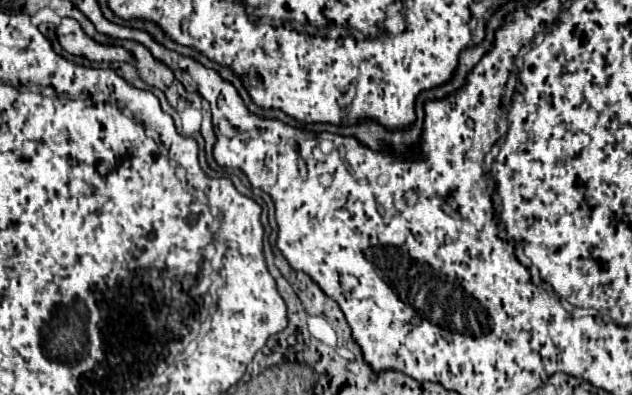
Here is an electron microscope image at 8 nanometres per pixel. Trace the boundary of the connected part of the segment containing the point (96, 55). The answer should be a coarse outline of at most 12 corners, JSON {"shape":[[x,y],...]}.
{"shape":[[62,19],[60,45],[90,61],[130,61],[120,45],[90,39],[76,19]]}

